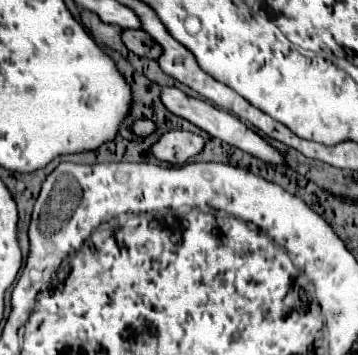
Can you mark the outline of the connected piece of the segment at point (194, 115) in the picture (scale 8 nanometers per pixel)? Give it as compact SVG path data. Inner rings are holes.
M164 88L164 90L162 90L162 102L164 102L164 106L166 106L170 112L174 112L174 114L180 116L180 118L186 118L188 122L192 122L192 124L198 126L200 130L208 132L210 136L220 138L220 140L224 140L224 142L228 142L228 144L232 144L232 146L236 146L236 148L240 148L240 150L244 150L244 152L248 152L248 154L252 154L252 156L256 156L256 158L260 158L260 160L264 160L264 162L268 162L268 164L286 166L284 156L282 156L270 142L266 142L258 132L250 130L250 128L248 128L240 118L236 118L234 114L230 114L230 112L226 112L226 110L218 110L218 108L214 108L212 104L208 104L208 102L204 102L204 100L186 96L186 94L180 92L178 88Z

